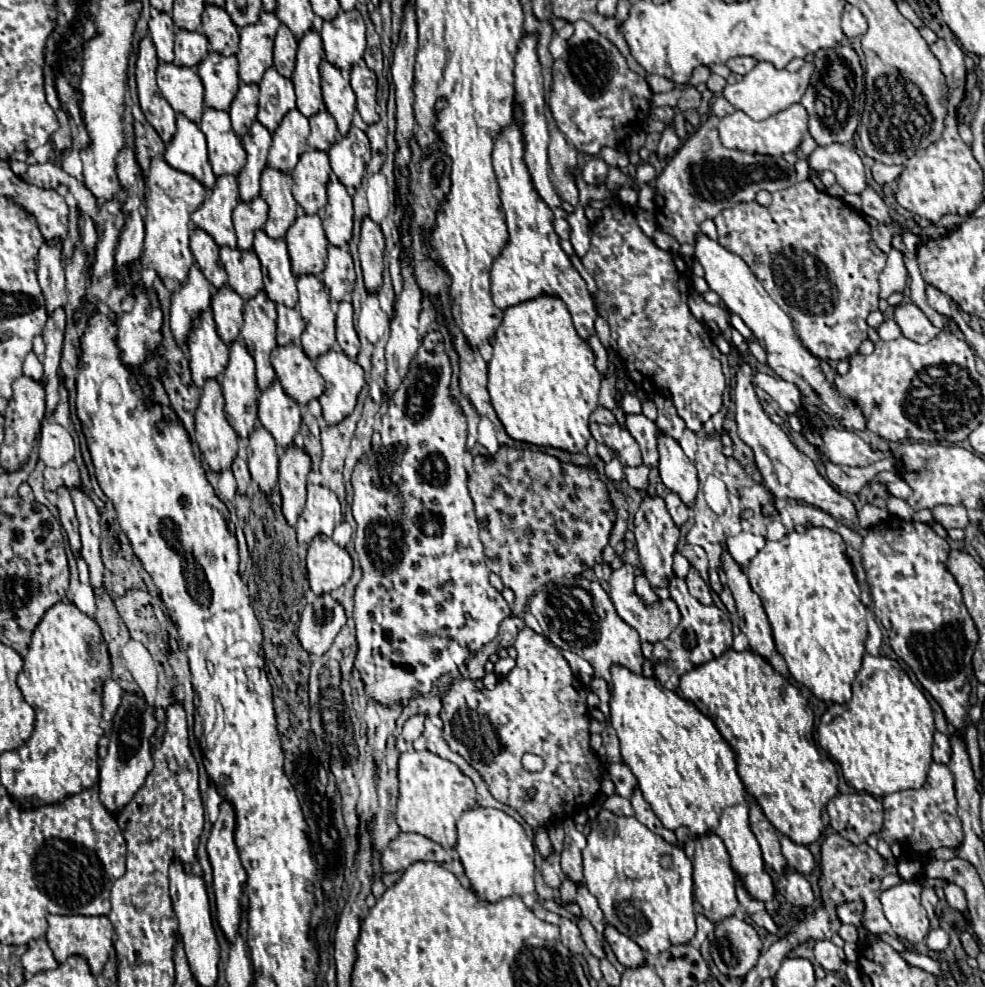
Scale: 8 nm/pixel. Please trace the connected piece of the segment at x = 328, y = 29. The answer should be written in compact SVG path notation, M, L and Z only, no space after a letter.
M341 10L335 20L323 22L321 38L325 46L325 60L341 72L349 72L365 52L365 22L359 10Z

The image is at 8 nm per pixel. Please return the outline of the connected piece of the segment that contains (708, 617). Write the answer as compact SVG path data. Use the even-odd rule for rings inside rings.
M675 576L669 582L669 592L671 592L671 598L677 602L679 610L681 610L681 622L675 628L675 632L671 632L671 636L667 640L655 642L651 660L655 664L657 680L665 688L677 690L679 678L685 672L689 672L695 666L701 666L701 664L709 662L711 658L719 658L725 650L729 650L731 642L733 642L733 634L731 634L731 620L729 620L729 616L723 610L719 610L715 604L705 606L699 600L695 600L689 594L683 578Z

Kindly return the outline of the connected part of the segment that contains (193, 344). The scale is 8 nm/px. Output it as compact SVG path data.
M211 310L203 312L189 334L189 354L191 354L191 374L197 388L209 378L217 378L227 362L229 362L229 348L217 338L215 322Z

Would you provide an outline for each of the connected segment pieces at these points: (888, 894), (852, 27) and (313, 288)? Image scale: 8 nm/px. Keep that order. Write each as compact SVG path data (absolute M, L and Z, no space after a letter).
M903 882L881 892L881 904L895 934L907 942L917 944L929 932L929 918L919 902L921 884Z
M845 4L843 10L843 18L841 18L841 30L847 38L855 38L855 36L863 36L867 30L867 20L863 18L863 14L859 12L859 8Z
M317 276L297 278L297 288L299 312L307 324L301 334L301 346L311 360L317 360L321 354L337 348L335 314L331 310L329 294Z

